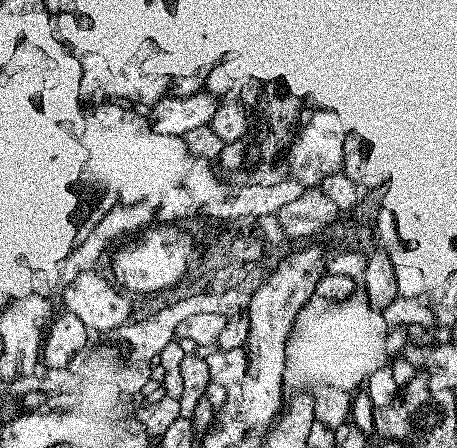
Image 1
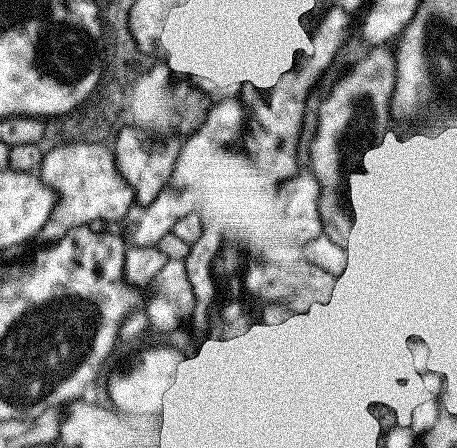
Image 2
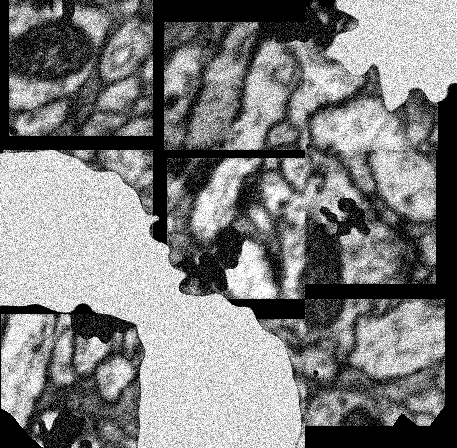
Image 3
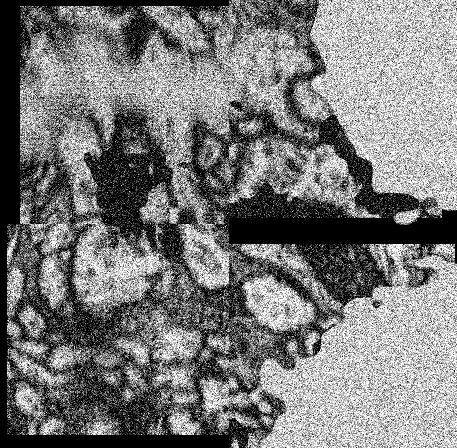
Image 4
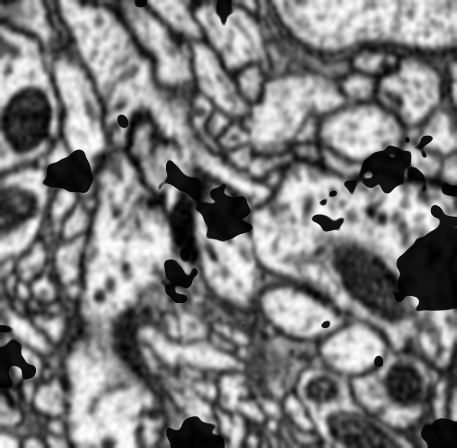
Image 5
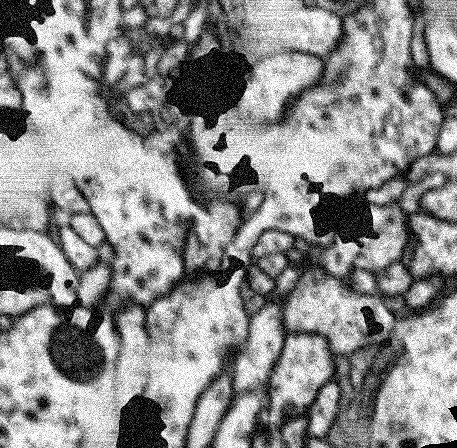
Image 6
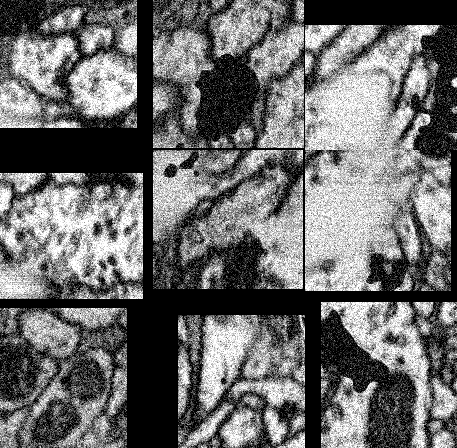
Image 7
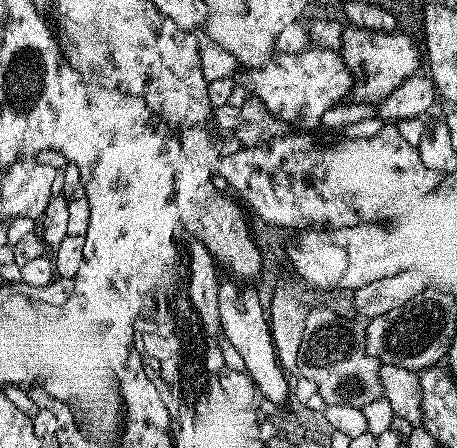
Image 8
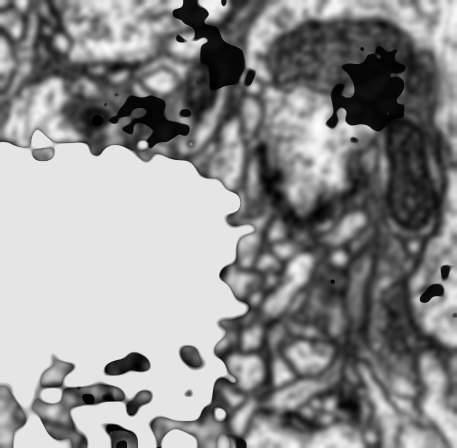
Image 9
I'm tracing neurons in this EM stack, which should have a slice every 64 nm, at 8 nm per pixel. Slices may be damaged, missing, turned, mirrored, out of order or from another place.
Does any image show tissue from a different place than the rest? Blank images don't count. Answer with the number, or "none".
9

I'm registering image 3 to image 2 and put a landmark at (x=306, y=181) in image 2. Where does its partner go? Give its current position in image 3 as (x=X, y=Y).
(x=188, y=69)

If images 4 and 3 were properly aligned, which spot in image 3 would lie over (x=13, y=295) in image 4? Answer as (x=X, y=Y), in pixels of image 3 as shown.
(x=45, y=119)

